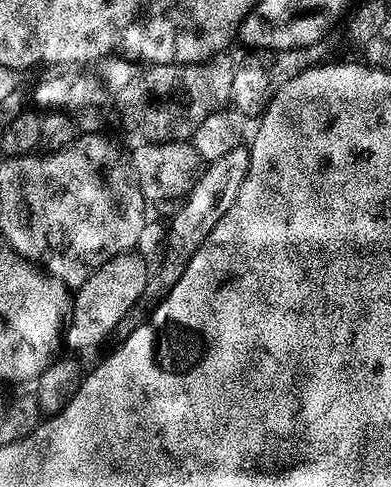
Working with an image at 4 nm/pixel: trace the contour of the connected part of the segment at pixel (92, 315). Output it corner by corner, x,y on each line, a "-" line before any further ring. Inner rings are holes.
136,251
124,252
99,266
83,286
79,286
72,293
73,309
68,309
67,323
63,328
63,342
74,353
81,352
84,348
97,348
121,323
125,315
137,304
140,296
147,292
146,261
137,255

